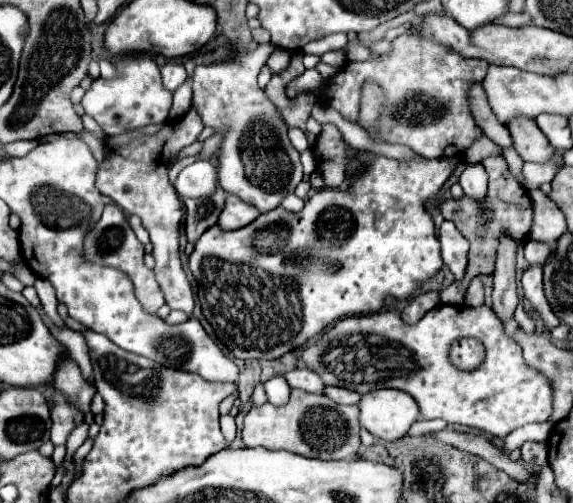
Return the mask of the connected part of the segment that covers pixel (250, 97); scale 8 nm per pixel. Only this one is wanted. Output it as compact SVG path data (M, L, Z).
M259 44L255 50L249 50L233 60L221 60L213 64L201 64L193 72L193 108L201 116L205 126L211 126L215 134L221 134L223 140L217 148L217 170L219 184L225 192L235 194L249 204L255 204L259 210L267 212L281 204L281 200L295 192L295 186L303 178L303 166L299 160L299 152L291 146L287 138L287 124L275 104L267 100L267 94L257 84L257 74L261 66L267 62L269 54L275 50L273 44Z

